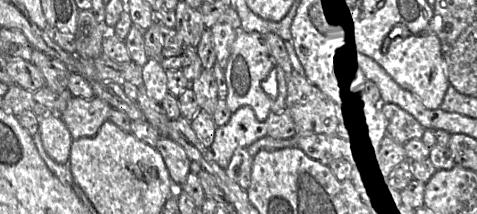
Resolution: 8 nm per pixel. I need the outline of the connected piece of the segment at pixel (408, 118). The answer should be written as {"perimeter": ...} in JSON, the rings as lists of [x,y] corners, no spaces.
{"perimeter":[[[382,103],[382,111],[387,120],[387,133],[396,142],[405,144],[411,139],[421,139],[424,128],[412,115],[396,104]]]}

